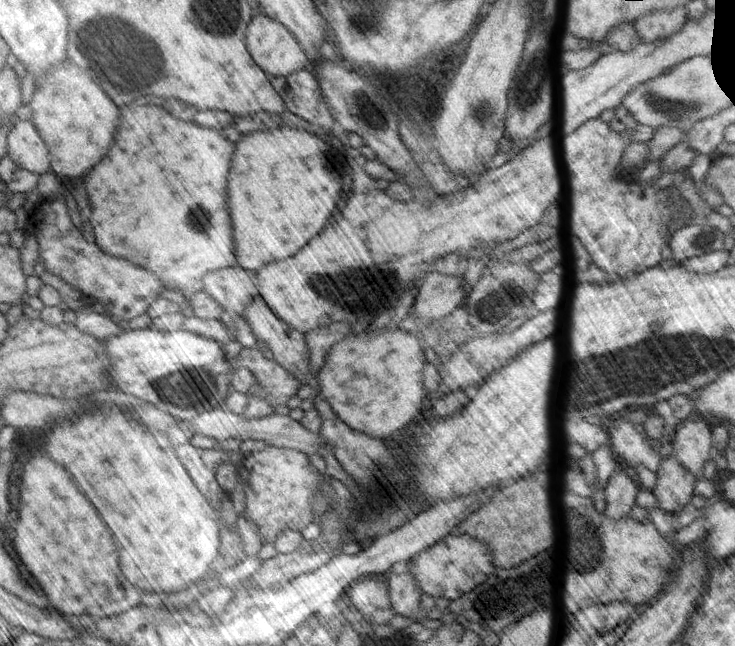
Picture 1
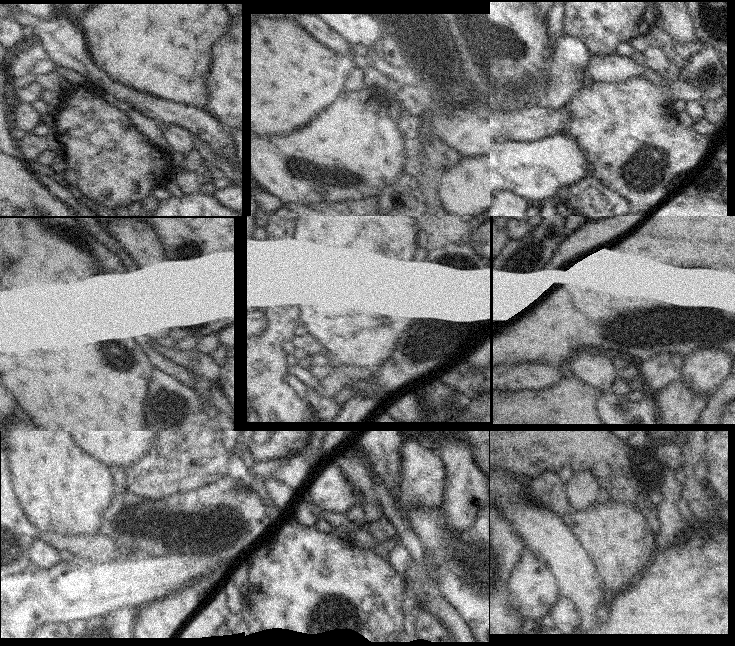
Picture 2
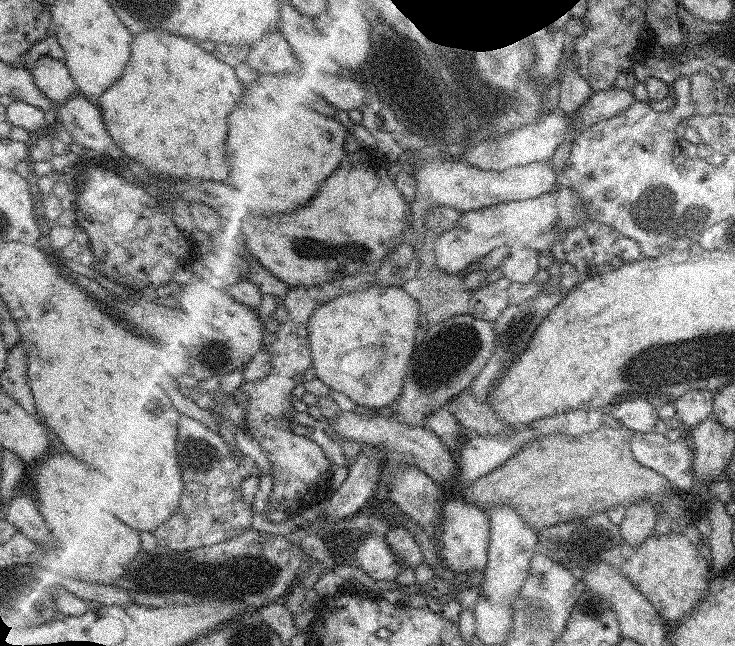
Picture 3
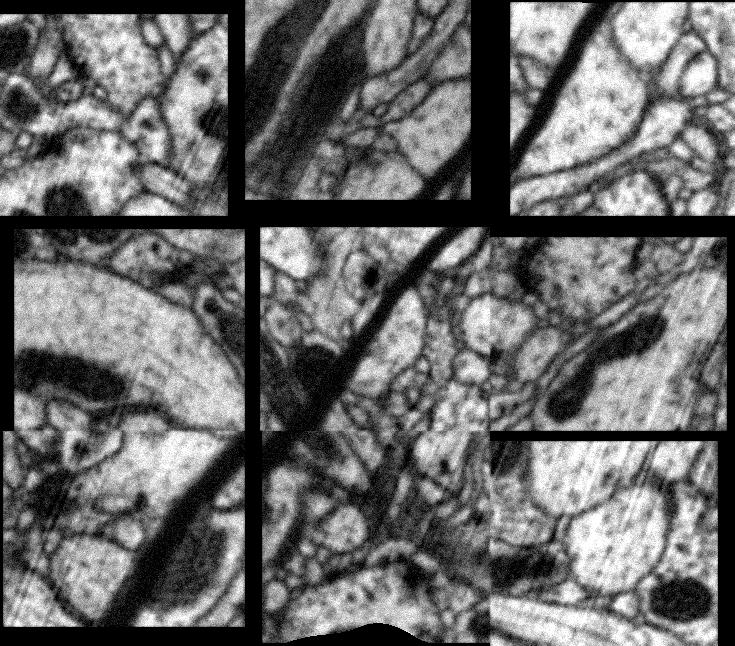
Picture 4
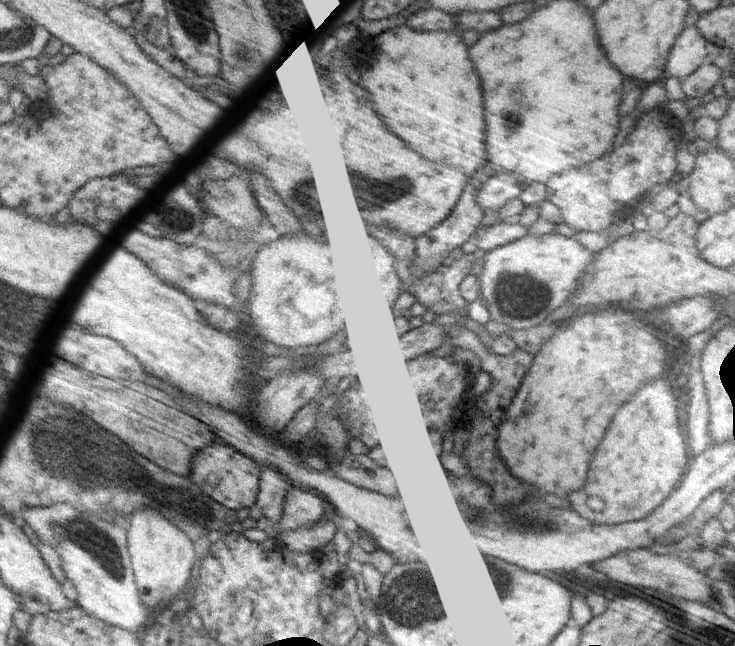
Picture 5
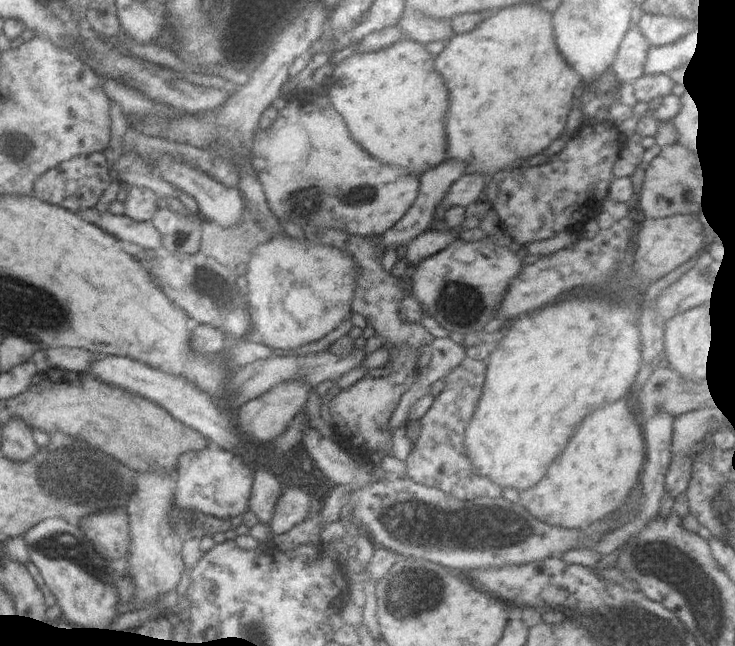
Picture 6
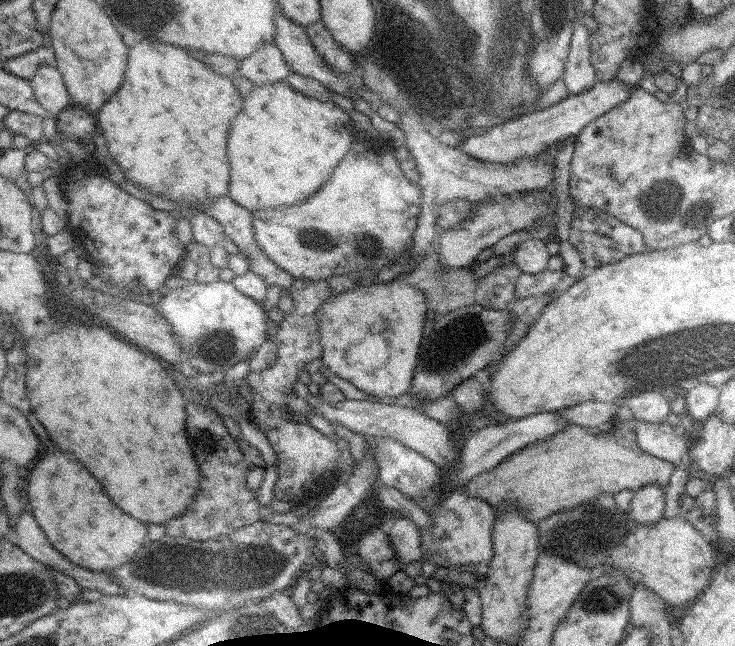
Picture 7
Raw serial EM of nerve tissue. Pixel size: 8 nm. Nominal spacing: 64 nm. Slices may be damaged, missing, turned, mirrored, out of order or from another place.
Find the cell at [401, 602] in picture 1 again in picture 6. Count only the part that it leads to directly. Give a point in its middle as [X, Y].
[266, 491]

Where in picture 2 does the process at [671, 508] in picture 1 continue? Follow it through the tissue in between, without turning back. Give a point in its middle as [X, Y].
[680, 408]

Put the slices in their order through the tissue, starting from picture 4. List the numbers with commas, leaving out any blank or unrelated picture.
4, 2, 3, 7, 6, 5, 1

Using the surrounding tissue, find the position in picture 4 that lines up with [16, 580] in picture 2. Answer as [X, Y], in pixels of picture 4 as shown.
[656, 629]

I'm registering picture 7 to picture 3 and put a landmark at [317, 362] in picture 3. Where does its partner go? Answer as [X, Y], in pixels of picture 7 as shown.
[322, 353]

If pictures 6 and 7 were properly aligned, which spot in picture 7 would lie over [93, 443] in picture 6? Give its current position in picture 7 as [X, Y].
[576, 497]

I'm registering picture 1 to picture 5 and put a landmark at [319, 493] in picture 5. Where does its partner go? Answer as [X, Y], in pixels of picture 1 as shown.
[355, 578]

